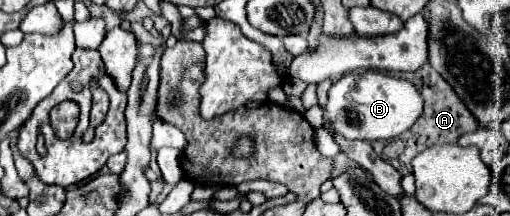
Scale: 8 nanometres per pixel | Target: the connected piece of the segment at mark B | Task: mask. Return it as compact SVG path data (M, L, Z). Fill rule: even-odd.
M349 72L329 90L325 118L349 140L389 140L409 130L423 112L423 98L409 80L393 78L383 72Z

